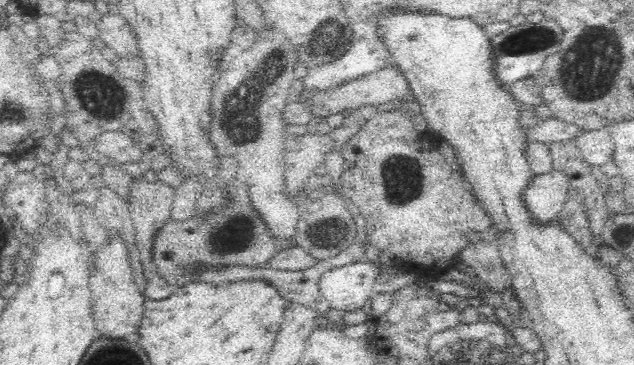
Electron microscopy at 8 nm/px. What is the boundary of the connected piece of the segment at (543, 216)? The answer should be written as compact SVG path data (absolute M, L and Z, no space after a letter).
M557 170L536 176L523 189L523 201L535 224L558 220L570 190L567 175Z

